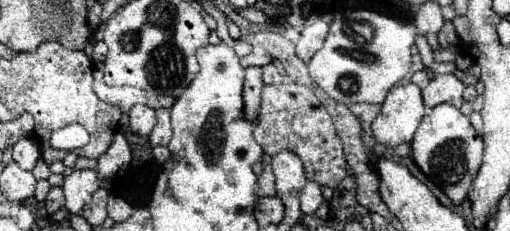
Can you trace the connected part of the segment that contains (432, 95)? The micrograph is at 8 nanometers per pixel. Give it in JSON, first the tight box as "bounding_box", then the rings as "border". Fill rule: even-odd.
{"bounding_box":[423,74,463,108],"border":[[[437,74],[423,90],[423,102],[433,108],[437,104],[453,104],[461,108],[463,104],[463,82],[455,74]]]}

